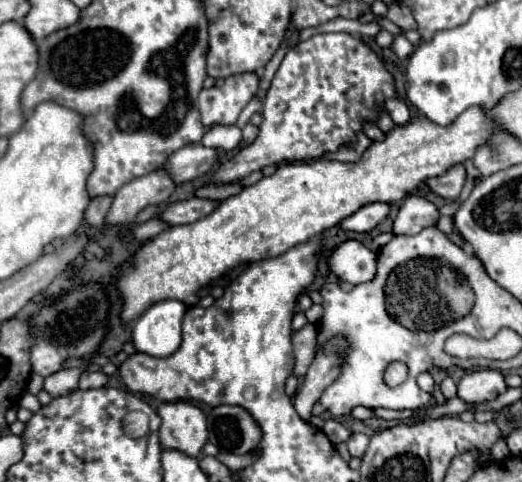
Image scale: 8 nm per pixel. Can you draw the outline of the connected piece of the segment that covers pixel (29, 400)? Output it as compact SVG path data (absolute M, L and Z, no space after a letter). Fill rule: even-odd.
M24 392L18 404L20 404L22 408L28 408L30 412L38 412L38 410L40 410L40 406L42 406L42 404L38 402L38 398L36 398L34 394L30 394L30 392Z

